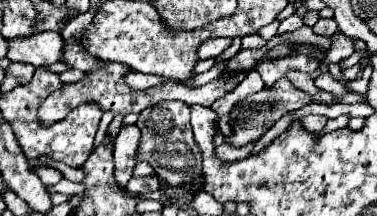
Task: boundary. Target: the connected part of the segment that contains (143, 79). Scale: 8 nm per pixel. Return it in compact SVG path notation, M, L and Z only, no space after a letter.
M128 72L124 76L124 82L134 88L134 90L148 90L152 86L160 86L166 82L166 78L160 76L148 76L148 74L140 74L140 72Z

